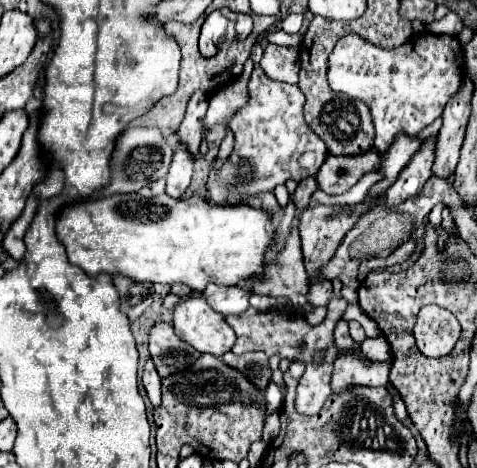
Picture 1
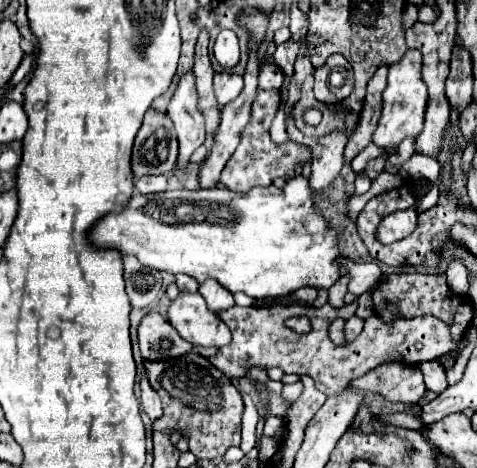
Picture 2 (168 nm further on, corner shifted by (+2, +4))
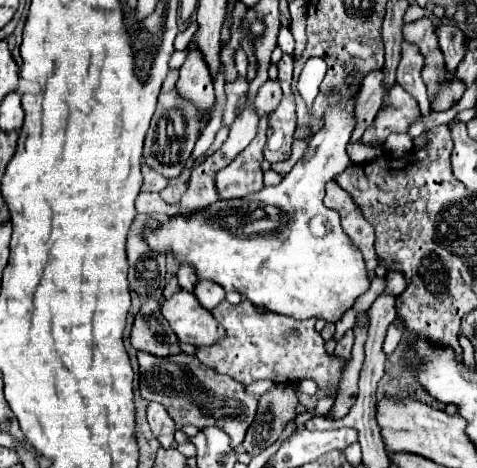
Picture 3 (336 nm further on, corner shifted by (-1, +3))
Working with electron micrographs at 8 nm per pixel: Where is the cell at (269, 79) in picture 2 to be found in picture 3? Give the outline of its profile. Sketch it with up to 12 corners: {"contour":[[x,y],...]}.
{"contour":[[276,79],[260,87],[254,109],[258,115],[268,115],[276,109],[282,97]]}

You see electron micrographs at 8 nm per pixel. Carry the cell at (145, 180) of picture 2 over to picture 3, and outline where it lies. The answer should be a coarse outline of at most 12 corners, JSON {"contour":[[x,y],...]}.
{"contour":[[142,165],[142,191],[162,191],[168,181]]}

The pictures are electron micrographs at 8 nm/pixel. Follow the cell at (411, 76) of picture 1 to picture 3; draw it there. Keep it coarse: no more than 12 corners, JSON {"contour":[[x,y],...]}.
{"contour":[[402,85],[390,89],[386,109],[364,131],[362,143],[408,133],[420,119],[418,101]]}

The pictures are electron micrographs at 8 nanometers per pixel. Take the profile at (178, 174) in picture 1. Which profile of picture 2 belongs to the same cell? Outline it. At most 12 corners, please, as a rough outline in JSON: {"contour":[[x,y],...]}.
{"contour":[[195,76],[179,78],[167,108],[179,136],[179,168],[205,142]]}

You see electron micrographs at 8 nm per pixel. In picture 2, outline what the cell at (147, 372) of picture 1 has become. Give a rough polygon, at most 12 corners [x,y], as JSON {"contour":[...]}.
{"contour":[[141,378],[141,404],[151,420],[163,416],[161,400]]}

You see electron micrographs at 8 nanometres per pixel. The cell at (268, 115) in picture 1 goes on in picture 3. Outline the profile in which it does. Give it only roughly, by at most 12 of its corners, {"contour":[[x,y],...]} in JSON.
{"contour":[[268,117],[254,141],[216,175],[222,199],[264,187],[262,151]]}

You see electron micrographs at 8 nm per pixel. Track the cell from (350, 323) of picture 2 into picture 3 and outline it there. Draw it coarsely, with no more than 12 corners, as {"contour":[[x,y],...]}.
{"contour":[[348,329],[336,345],[336,355],[348,357],[354,345],[354,331]]}

